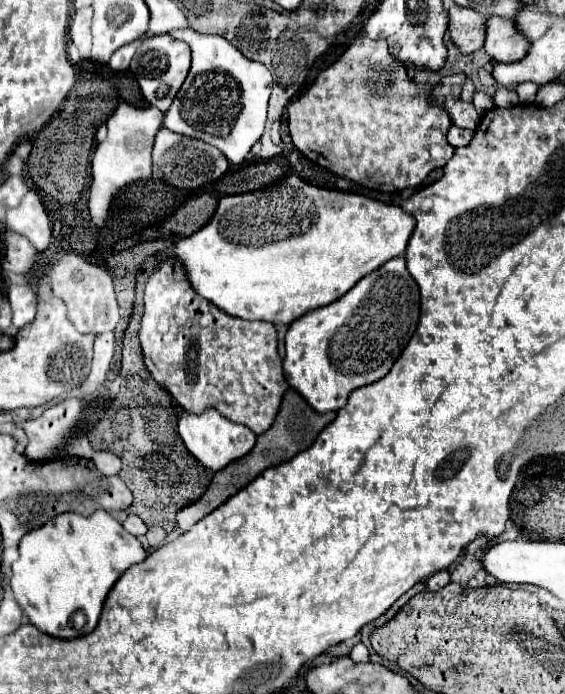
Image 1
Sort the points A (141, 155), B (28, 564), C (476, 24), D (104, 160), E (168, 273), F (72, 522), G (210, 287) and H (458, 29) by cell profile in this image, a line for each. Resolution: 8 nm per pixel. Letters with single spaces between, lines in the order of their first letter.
A D
B F
C H
E
G

